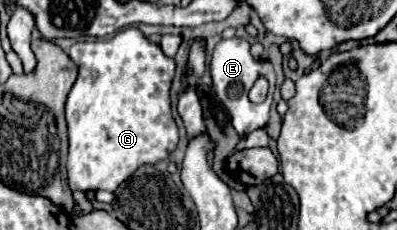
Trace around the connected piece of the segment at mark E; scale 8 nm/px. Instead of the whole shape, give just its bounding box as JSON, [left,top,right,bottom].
[210,37,276,137]

